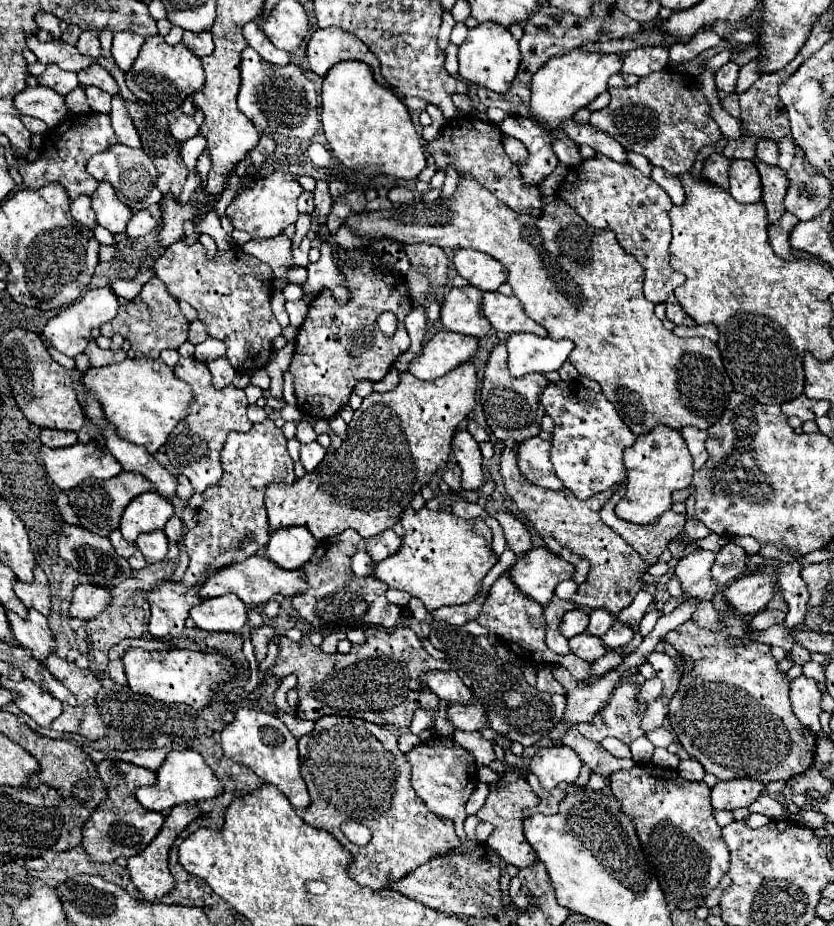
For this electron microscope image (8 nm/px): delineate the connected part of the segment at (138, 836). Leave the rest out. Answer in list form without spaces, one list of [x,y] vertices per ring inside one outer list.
[[[101,761],[97,765],[97,771],[107,787],[109,799],[101,803],[95,813],[89,817],[89,821],[83,825],[83,847],[89,855],[89,859],[99,863],[111,863],[119,857],[133,857],[139,855],[151,839],[159,833],[165,813],[161,811],[147,811],[137,799],[135,789],[141,785],[155,785],[157,775],[149,769],[125,763],[125,761]]]

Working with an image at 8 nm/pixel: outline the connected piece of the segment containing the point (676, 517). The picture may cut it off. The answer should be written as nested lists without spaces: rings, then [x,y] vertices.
[[[621,485],[621,489],[615,491],[615,495],[603,505],[601,519],[629,543],[647,561],[647,565],[655,565],[657,559],[661,557],[661,553],[667,549],[669,541],[683,531],[685,515],[667,511],[659,517],[657,525],[653,525],[653,527],[623,521],[613,511],[617,501],[621,501],[623,493],[625,493],[625,487]]]

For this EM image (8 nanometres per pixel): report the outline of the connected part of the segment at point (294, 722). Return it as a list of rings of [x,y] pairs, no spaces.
[[[279,711],[277,717],[283,719],[283,723],[287,723],[289,731],[291,731],[297,739],[303,737],[303,735],[307,735],[307,733],[311,733],[313,727],[315,727],[315,721],[303,721],[303,719],[297,719],[295,715],[287,715],[287,713],[283,713],[283,711]]]

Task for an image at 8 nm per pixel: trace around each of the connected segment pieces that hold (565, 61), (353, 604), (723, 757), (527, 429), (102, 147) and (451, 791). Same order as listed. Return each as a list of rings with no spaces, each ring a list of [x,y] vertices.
[[[571,49],[571,51],[563,53],[561,57],[549,59],[533,75],[529,119],[537,121],[537,123],[542,122],[547,131],[552,134],[555,139],[553,151],[563,165],[567,165],[567,167],[577,165],[581,161],[581,155],[579,155],[579,149],[575,147],[575,143],[561,131],[561,123],[573,117],[581,107],[589,105],[597,95],[607,91],[607,79],[619,71],[621,71],[621,57],[619,55],[599,55],[599,53],[585,53],[579,49]]]
[[[387,529],[371,539],[363,539],[357,531],[343,531],[339,535],[333,535],[331,539],[319,541],[311,561],[303,567],[307,577],[309,577],[309,589],[303,595],[297,595],[291,599],[293,609],[315,629],[329,631],[331,627],[335,629],[353,629],[359,625],[381,625],[385,629],[391,629],[401,613],[399,605],[393,605],[385,599],[387,585],[377,579],[359,579],[351,571],[351,557],[357,551],[367,551],[371,555],[374,563],[379,563],[385,557],[395,555],[399,551],[401,537],[393,531]]]
[[[721,615],[725,621],[725,629],[719,633],[705,631],[697,627],[693,621],[683,623],[679,629],[667,633],[667,643],[671,643],[681,655],[691,657],[695,661],[693,671],[689,671],[673,695],[669,703],[669,725],[675,731],[679,743],[689,753],[691,759],[699,761],[703,769],[715,775],[719,781],[729,779],[755,779],[763,785],[783,779],[787,781],[793,775],[805,773],[813,765],[815,757],[815,739],[817,735],[809,731],[795,717],[789,701],[789,679],[787,675],[777,671],[777,661],[771,655],[769,645],[751,643],[733,647],[727,643],[729,635],[741,639],[741,621]]]
[[[499,341],[487,361],[485,367],[485,377],[483,377],[483,387],[481,387],[481,405],[487,417],[487,425],[491,427],[493,435],[499,441],[507,441],[513,439],[517,443],[529,439],[529,437],[537,437],[541,431],[541,419],[545,415],[545,409],[541,405],[541,393],[543,389],[549,385],[549,381],[545,379],[545,375],[539,373],[531,373],[525,377],[511,377],[509,369],[507,369],[507,349],[505,343]]]
[[[87,113],[87,115],[69,115],[55,131],[49,129],[41,155],[33,163],[25,163],[19,167],[19,175],[23,177],[25,185],[29,189],[41,189],[49,183],[61,183],[69,195],[69,199],[77,199],[79,195],[93,195],[97,189],[97,181],[87,175],[85,163],[89,157],[93,157],[99,151],[107,151],[107,147],[113,147],[117,143],[117,135],[113,133],[109,115],[103,113]]]
[[[433,735],[431,739],[419,743],[411,751],[407,751],[405,757],[409,759],[409,763],[413,767],[411,783],[413,783],[415,793],[425,801],[425,805],[429,809],[435,809],[441,817],[447,817],[455,823],[457,835],[463,841],[463,845],[459,849],[455,849],[455,853],[463,853],[467,847],[467,837],[463,831],[463,821],[467,817],[465,803],[477,787],[475,757],[467,749],[463,749],[453,737],[439,737],[439,735]]]

